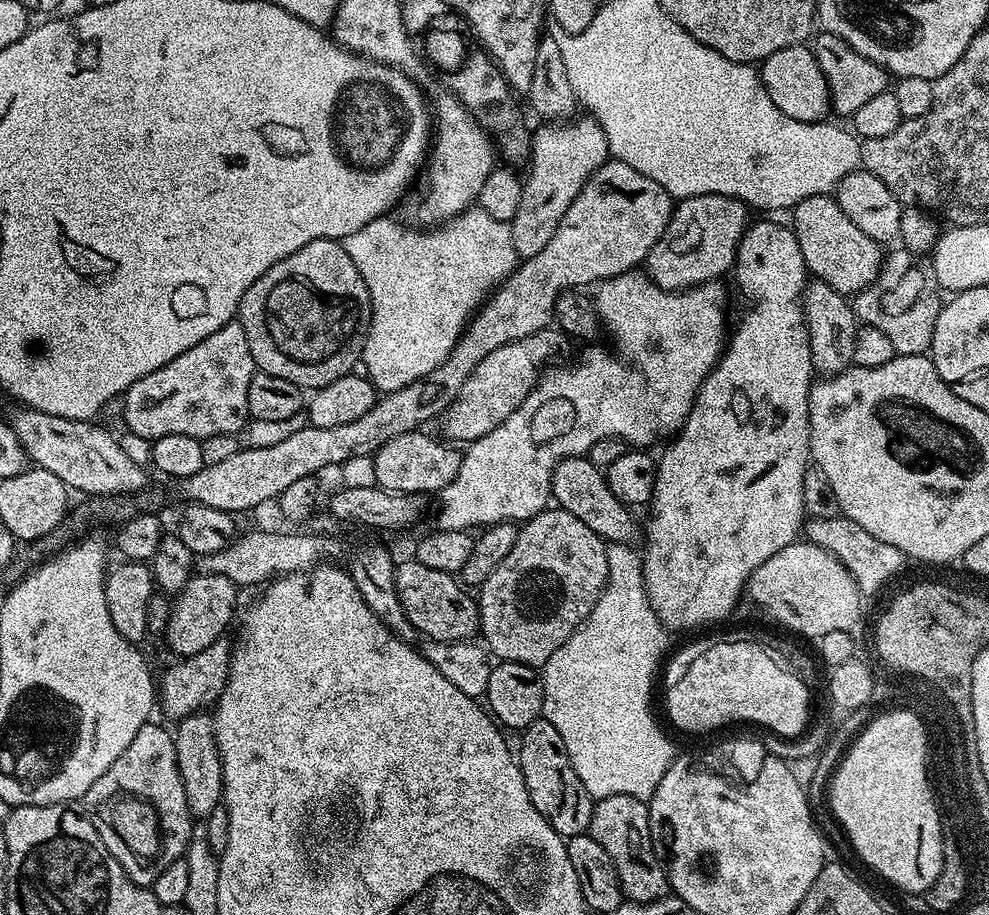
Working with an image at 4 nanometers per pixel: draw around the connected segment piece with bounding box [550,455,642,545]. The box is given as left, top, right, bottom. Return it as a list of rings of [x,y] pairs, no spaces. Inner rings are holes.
[[[587,455],[572,456],[557,466],[552,475],[550,496],[559,507],[574,514],[578,522],[586,522],[586,526],[590,526],[590,530],[594,530],[594,534],[598,534],[605,542],[635,545],[641,539],[642,528],[636,525],[632,517],[633,509],[614,498],[614,490],[610,490],[607,475],[595,468],[588,461]]]

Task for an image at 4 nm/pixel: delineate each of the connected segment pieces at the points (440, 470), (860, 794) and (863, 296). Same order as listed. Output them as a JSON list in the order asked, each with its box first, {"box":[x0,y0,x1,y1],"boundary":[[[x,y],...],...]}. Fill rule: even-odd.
[{"box":[372,430,461,494],"boundary":[[[417,430],[398,434],[398,438],[390,438],[386,446],[376,451],[372,460],[377,475],[376,483],[379,487],[406,494],[415,492],[439,494],[446,486],[450,486],[450,482],[454,482],[454,474],[458,474],[460,465],[461,449],[448,442],[439,444],[434,437],[427,436],[426,433],[427,431]]]},{"box":[830,715,944,893],"boundary":[[[877,715],[875,720],[867,721],[866,727],[851,741],[850,747],[844,753],[831,781],[830,797],[832,796],[832,812],[840,819],[840,824],[844,827],[846,835],[852,839],[852,844],[856,847],[856,852],[881,876],[884,880],[889,880],[892,884],[897,884],[900,888],[905,888],[908,892],[927,893],[928,888],[938,878],[938,874],[944,865],[943,858],[943,832],[936,830],[936,812],[932,808],[932,800],[928,800],[928,788],[924,788],[924,768],[920,768],[920,754],[914,748],[914,740],[894,722],[894,718],[884,718]]]},{"box":[850,246,942,356],"boundary":[[[903,246],[897,248],[897,252],[889,251],[885,255],[876,281],[851,297],[850,303],[861,325],[874,326],[882,330],[882,334],[890,337],[890,343],[894,345],[897,356],[923,356],[932,346],[934,322],[938,322],[938,314],[942,307],[942,289],[931,263],[921,253],[910,252]]]}]

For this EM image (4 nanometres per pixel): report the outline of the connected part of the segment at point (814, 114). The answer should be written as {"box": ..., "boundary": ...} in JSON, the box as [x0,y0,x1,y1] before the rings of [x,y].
{"box":[758,43,830,124],"boundary":[[[807,43],[786,46],[786,50],[774,50],[759,65],[758,71],[766,86],[766,94],[770,94],[770,102],[782,110],[782,114],[790,114],[790,118],[798,118],[798,122],[818,124],[830,112],[830,97],[826,86],[826,74],[822,74],[822,66],[814,58],[811,47]]]}

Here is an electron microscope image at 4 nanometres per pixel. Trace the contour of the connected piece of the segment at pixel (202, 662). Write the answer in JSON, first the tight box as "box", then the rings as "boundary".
{"box":[158,638,233,722],"boundary":[[[224,638],[215,640],[210,646],[206,646],[206,650],[177,659],[177,664],[170,665],[165,670],[164,677],[158,680],[158,708],[161,708],[172,722],[185,720],[196,712],[211,709],[220,699],[232,665],[233,645],[226,641]]]}

